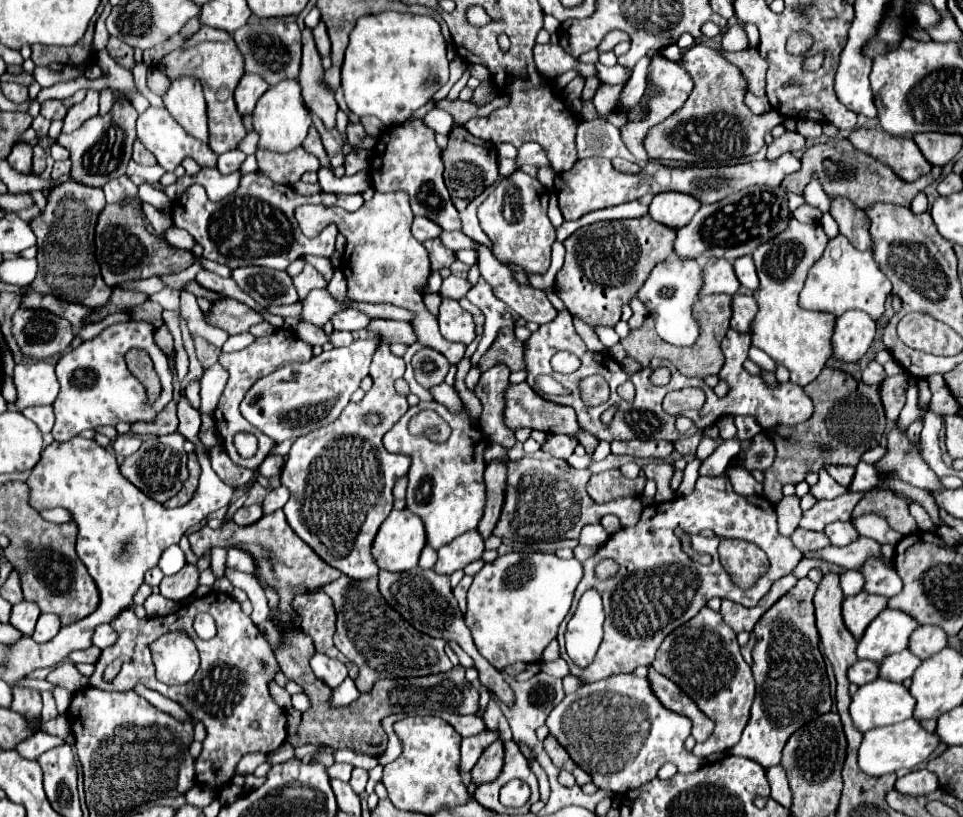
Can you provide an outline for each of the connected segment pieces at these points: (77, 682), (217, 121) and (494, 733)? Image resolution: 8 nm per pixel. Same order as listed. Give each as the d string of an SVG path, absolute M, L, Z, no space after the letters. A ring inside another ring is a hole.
M70 662L56 666L56 668L46 676L46 680L48 680L50 684L60 686L60 688L66 688L66 690L70 690L70 692L82 690L82 688L88 686L88 676L80 674L80 672L76 670L76 666L70 664Z
M202 26L196 34L185 41L183 47L190 48L178 48L178 50L166 54L156 64L156 70L162 72L164 76L170 76L170 78L192 76L192 78L200 80L200 84L204 88L206 102L208 102L210 148L216 154L224 154L228 150L234 150L246 134L246 128L244 128L242 118L236 112L236 104L234 104L234 88L244 74L244 58L242 58L242 54L238 54L238 48L236 48L230 34L222 34L222 30L218 29L214 31L214 34L212 29Z
M484 730L476 736L470 738L462 738L462 760L460 760L460 770L468 772L470 766L474 766L474 762L478 762L480 754L488 747L494 740L500 738L498 730Z

